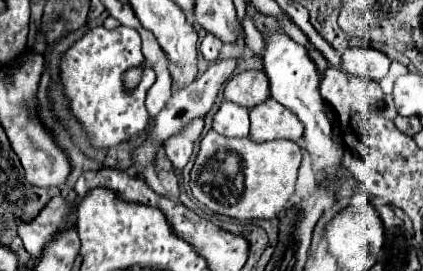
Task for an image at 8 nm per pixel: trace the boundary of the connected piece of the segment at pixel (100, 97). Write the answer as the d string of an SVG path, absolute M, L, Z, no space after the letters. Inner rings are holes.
M104 26L90 28L80 40L76 40L60 58L60 86L68 100L70 116L76 118L92 148L108 150L112 146L132 142L146 132L150 114L144 106L144 96L154 84L154 72L144 70L142 82L130 94L122 92L122 72L130 66L140 66L144 60L140 52L140 34L134 28L118 26L106 30Z

